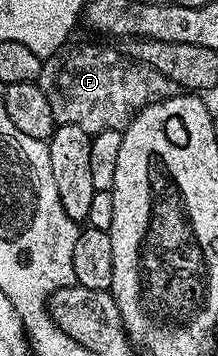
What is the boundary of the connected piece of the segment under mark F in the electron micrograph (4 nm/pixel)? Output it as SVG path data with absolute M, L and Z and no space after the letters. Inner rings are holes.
M75 43L64 46L54 55L45 58L41 62L36 82L42 93L46 95L51 114L54 115L57 124L79 127L91 137L106 130L123 132L132 118L145 106L177 96L180 91L178 85L149 65L133 61L114 49L100 49L96 45L75 45Z

